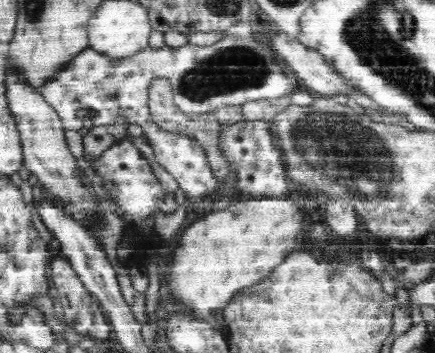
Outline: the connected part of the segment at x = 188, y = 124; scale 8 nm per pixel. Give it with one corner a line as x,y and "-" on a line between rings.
165,77
155,78
148,88
148,107
150,108
150,116
153,124
157,125
159,129
164,128
168,132
173,132
177,135
187,136
193,140
197,140
205,151
208,163
211,165
213,176
217,180
224,180
225,176
230,172
227,159
219,152
218,136
221,134
221,122
217,120
215,112
208,112
209,114
199,114
199,116
191,116
181,112
174,103
171,83

